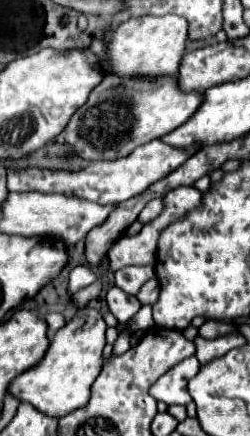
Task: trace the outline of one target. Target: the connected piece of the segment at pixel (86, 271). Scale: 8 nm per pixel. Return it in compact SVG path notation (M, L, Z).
M82 265L82 267L74 267L72 271L70 271L70 281L74 283L74 287L88 287L90 283L94 283L96 279L100 279L94 271L92 271L92 267L88 267L88 265Z

